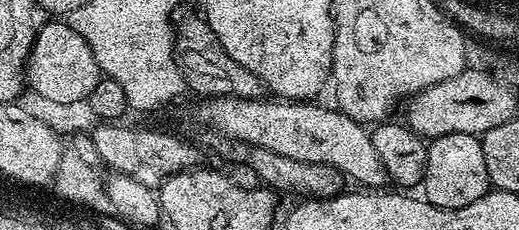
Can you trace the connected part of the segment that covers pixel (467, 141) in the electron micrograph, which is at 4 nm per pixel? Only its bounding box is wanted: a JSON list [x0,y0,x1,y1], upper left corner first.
[423,134,491,208]

